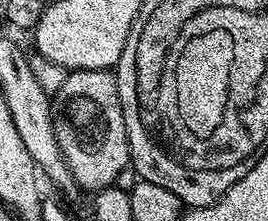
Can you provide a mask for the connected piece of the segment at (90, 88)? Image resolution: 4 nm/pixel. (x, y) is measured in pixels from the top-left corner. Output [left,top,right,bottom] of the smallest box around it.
[51,68,131,194]

